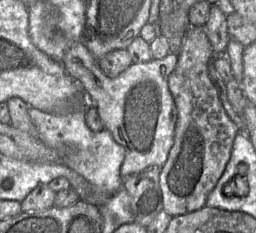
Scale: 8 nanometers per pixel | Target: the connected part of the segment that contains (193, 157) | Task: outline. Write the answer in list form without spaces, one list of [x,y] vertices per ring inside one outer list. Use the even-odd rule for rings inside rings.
[[[191,26],[182,38],[177,64],[169,75],[169,90],[177,108],[174,143],[164,165],[161,167],[159,185],[163,210],[172,217],[190,213],[206,205],[210,192],[216,186],[230,159],[232,146],[239,127],[227,115],[214,83],[208,75],[208,64],[213,49],[207,35],[200,26]]]

